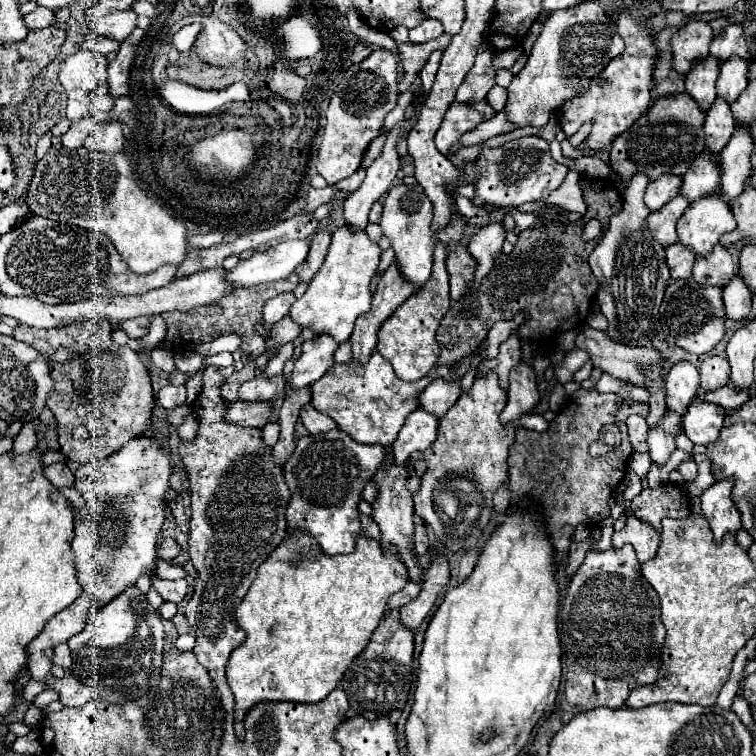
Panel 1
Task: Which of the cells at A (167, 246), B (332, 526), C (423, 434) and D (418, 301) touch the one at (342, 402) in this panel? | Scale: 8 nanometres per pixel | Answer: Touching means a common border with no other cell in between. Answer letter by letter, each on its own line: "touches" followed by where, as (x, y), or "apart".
A: apart
B: touches (359, 442)
C: touches (403, 425)
D: touches (395, 373)

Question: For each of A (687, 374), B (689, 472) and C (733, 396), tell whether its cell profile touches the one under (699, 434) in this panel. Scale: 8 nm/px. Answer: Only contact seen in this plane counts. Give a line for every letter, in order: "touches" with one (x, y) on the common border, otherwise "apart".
A: touches (689, 405)
B: apart
C: touches (711, 402)

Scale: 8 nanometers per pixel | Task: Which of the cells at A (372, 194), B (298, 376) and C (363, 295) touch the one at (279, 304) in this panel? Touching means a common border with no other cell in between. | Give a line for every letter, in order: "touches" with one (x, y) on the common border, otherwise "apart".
A: apart
B: apart
C: touches (291, 307)

